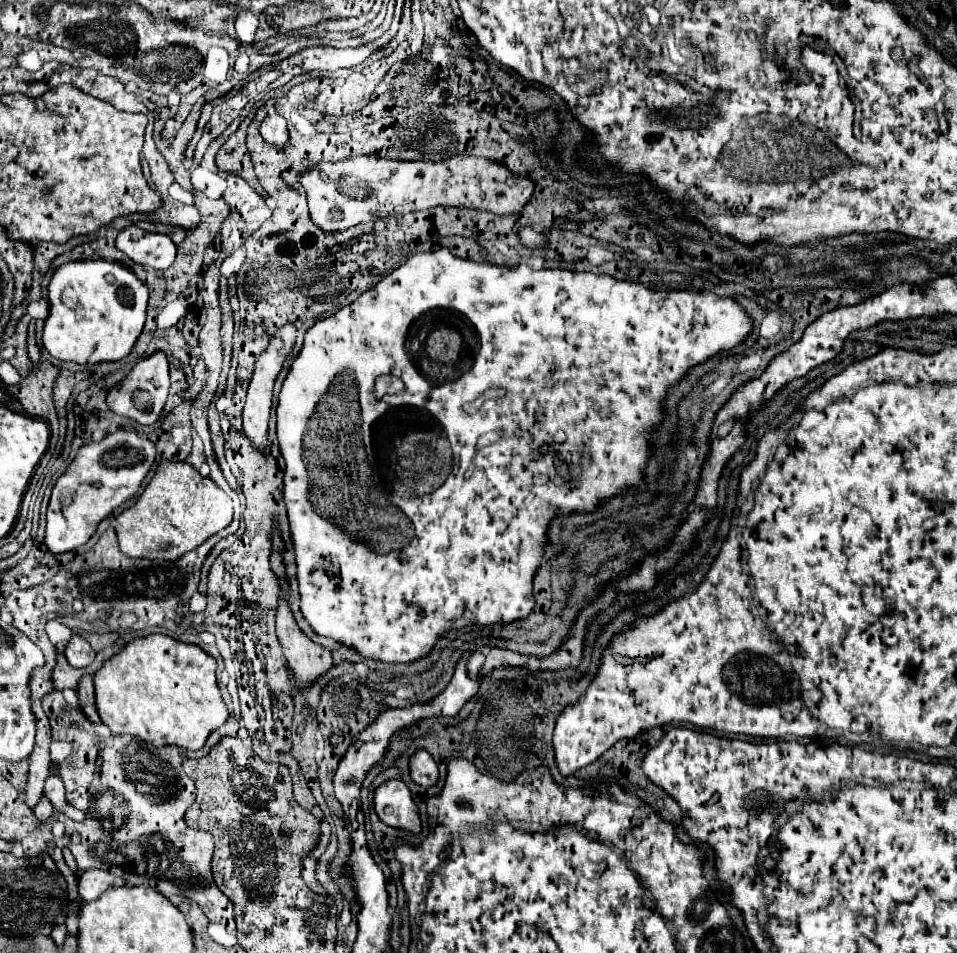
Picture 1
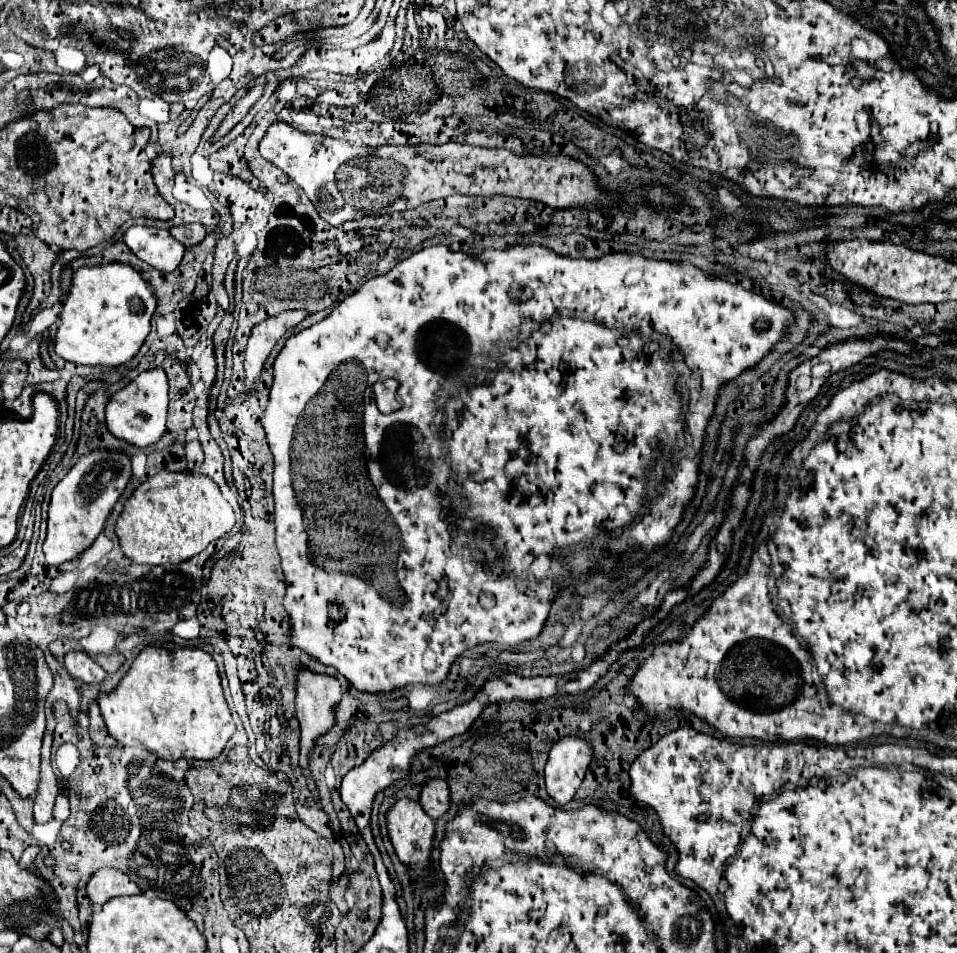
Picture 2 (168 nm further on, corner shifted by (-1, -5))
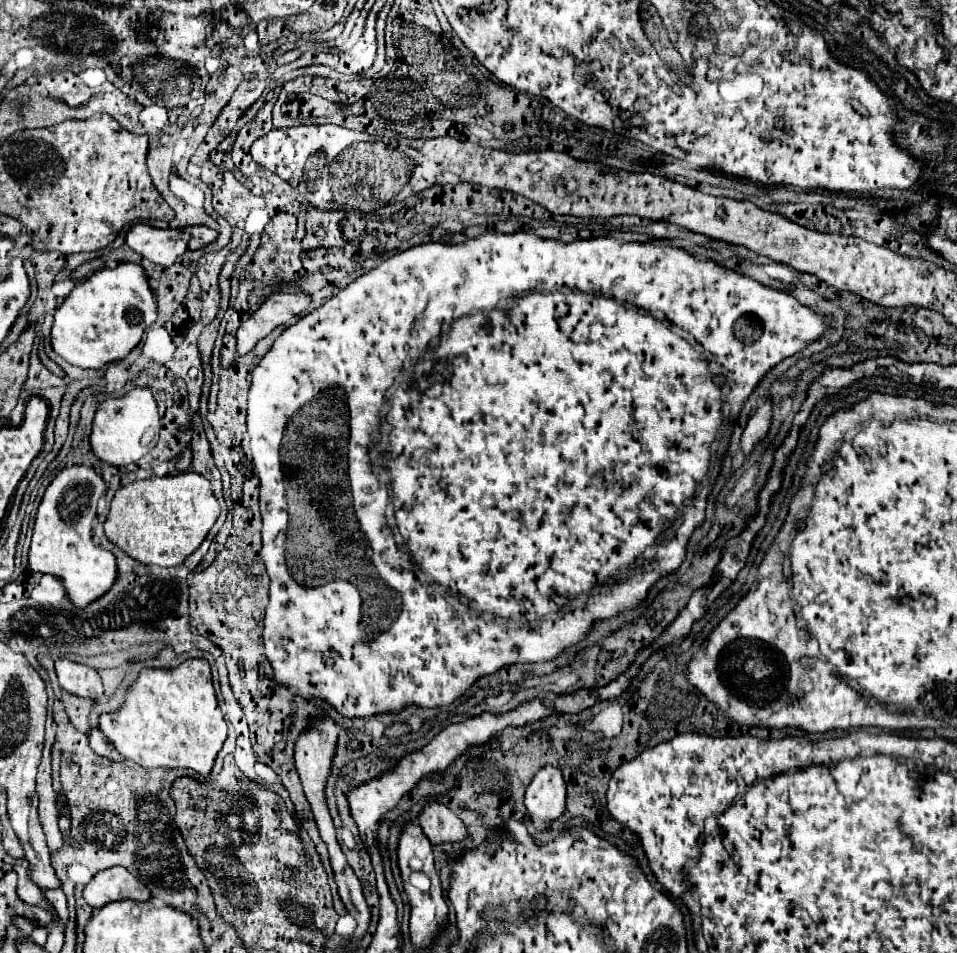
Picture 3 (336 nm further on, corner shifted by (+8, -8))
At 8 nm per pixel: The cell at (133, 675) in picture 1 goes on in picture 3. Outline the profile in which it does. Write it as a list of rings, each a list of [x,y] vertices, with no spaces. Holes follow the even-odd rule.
[[[188,658],[176,668],[142,668],[138,678],[126,688],[124,704],[114,712],[100,714],[98,726],[124,758],[144,768],[192,768],[204,778],[210,774],[214,758],[226,740],[226,720],[216,702],[210,664],[204,658]]]

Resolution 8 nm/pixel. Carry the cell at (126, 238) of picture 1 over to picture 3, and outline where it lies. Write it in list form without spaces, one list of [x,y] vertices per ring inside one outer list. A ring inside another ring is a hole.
[[[136,224],[126,232],[126,244],[152,264],[172,266],[188,248],[190,234],[182,230],[160,230],[148,224]]]

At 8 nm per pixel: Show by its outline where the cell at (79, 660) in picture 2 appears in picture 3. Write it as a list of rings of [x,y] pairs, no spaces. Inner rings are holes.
[[[60,658],[56,662],[56,674],[58,674],[60,686],[64,690],[68,690],[70,694],[76,694],[82,698],[92,698],[92,700],[104,698],[102,680],[94,668]]]

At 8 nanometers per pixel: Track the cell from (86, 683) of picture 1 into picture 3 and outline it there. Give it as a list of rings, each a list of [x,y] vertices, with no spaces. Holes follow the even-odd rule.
[[[92,728],[92,730],[88,732],[88,742],[90,742],[90,748],[92,748],[96,754],[106,756],[106,758],[110,758],[110,760],[122,760],[122,756],[120,756],[120,754],[114,750],[114,746],[106,740],[106,736],[102,734],[100,728]]]

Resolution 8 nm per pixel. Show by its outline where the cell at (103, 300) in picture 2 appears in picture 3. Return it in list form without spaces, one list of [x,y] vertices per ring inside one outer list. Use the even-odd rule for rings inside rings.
[[[138,264],[102,268],[74,286],[68,298],[56,308],[52,326],[52,348],[72,366],[104,368],[130,354],[140,342],[144,328],[156,320],[156,300],[146,274]]]

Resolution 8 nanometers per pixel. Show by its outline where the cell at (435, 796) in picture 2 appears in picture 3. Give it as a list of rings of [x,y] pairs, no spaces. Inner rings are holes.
[[[442,802],[426,804],[418,814],[418,822],[432,844],[458,842],[466,836],[462,820]]]

